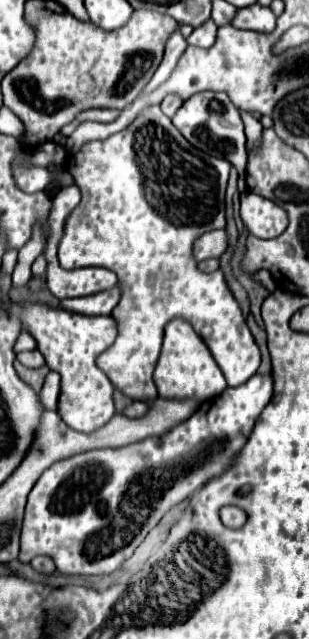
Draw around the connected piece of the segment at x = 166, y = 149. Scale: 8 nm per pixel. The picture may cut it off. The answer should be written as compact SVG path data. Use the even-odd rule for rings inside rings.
M154 105L146 107L128 129L110 135L104 141L86 143L76 155L70 157L68 171L82 191L82 201L64 223L64 235L58 243L60 267L108 267L122 283L122 299L112 311L112 317L118 321L118 337L114 345L98 357L98 365L108 375L112 385L130 399L154 399L158 395L152 373L160 355L164 325L174 317L184 317L196 329L222 369L228 387L246 383L260 367L260 349L254 343L254 337L224 281L222 271L206 275L198 271L192 257L192 243L202 233L226 227L224 191L228 181L228 161L210 157L202 151L196 155L196 147L182 139L182 133L160 111L160 107ZM178 171L180 199L168 199L166 193L168 189L174 189Z

